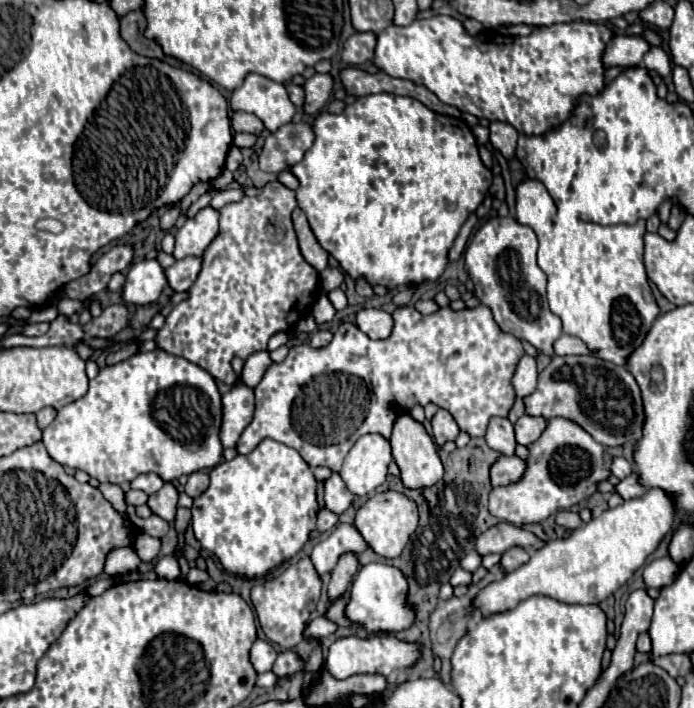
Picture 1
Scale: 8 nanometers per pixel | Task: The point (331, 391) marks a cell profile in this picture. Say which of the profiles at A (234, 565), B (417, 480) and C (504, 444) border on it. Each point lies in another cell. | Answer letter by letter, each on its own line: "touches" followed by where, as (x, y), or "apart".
A: touches (282, 444)
B: touches (394, 415)
C: touches (490, 419)

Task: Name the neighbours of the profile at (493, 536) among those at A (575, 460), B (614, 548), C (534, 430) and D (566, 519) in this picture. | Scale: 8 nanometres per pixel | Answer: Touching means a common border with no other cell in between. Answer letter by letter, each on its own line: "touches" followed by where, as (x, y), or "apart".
A: touches (515, 525)
B: touches (538, 547)
C: apart
D: apart

